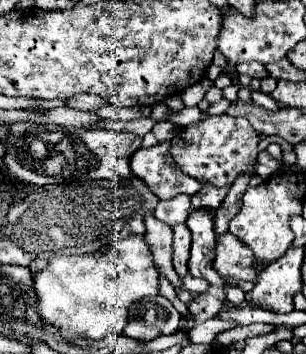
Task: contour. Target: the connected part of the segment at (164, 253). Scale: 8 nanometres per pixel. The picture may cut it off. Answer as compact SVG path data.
M153 213L145 215L145 227L147 227L147 241L151 245L151 253L153 253L153 261L157 271L161 271L167 279L171 279L173 287L179 291L181 287L181 277L175 273L173 265L171 265L171 255L173 255L173 243L171 243L171 227L165 225L163 221L155 219Z

